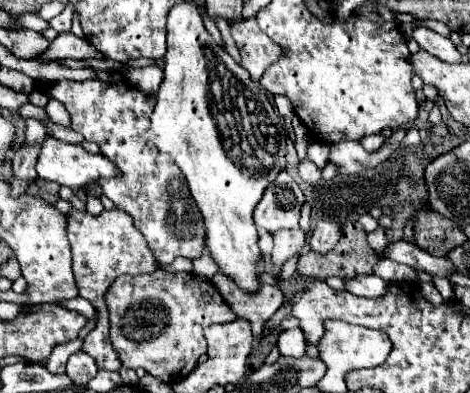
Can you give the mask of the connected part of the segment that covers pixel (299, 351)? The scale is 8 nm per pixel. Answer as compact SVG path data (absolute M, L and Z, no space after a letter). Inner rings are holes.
M299 326L283 330L277 338L277 344L281 348L283 356L291 356L291 358L301 358L305 356L305 342L303 342L303 330L299 330Z

